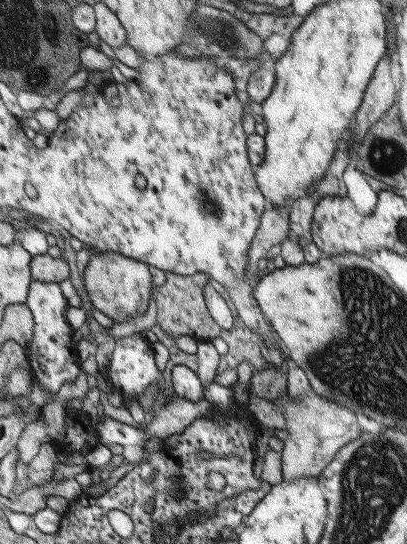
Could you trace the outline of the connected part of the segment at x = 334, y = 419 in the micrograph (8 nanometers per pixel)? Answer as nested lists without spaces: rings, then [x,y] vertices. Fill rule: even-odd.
[[[307,391],[300,400],[291,401],[283,392],[274,404],[280,408],[286,421],[287,433],[281,453],[281,475],[289,482],[305,476],[318,477],[331,462],[332,457],[348,442],[361,434],[360,426],[352,410],[336,404],[329,398],[322,398],[314,391]]]

